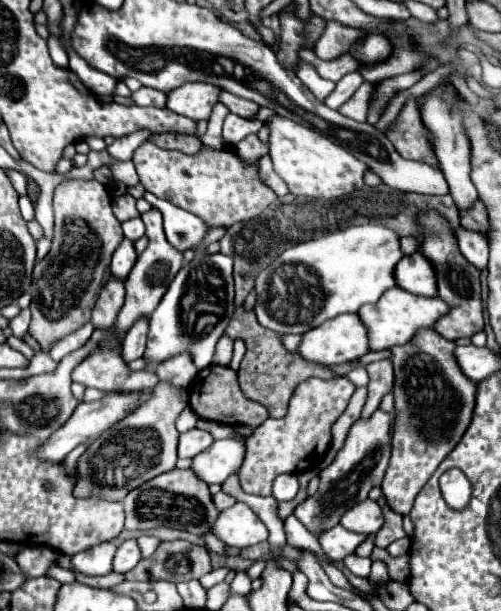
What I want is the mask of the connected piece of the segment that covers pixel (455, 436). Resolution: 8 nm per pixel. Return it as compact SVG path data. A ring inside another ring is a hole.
M421 329L413 341L401 347L393 347L393 367L395 367L395 411L397 411L397 425L393 435L393 453L391 463L383 479L383 493L387 497L389 507L399 515L409 515L411 505L415 501L415 495L419 489L429 481L429 477L435 473L439 463L453 451L453 447L461 441L463 433L467 431L467 425L473 417L475 407L475 393L477 385L463 377L461 369L455 363L453 357L455 343L443 339L435 329Z

